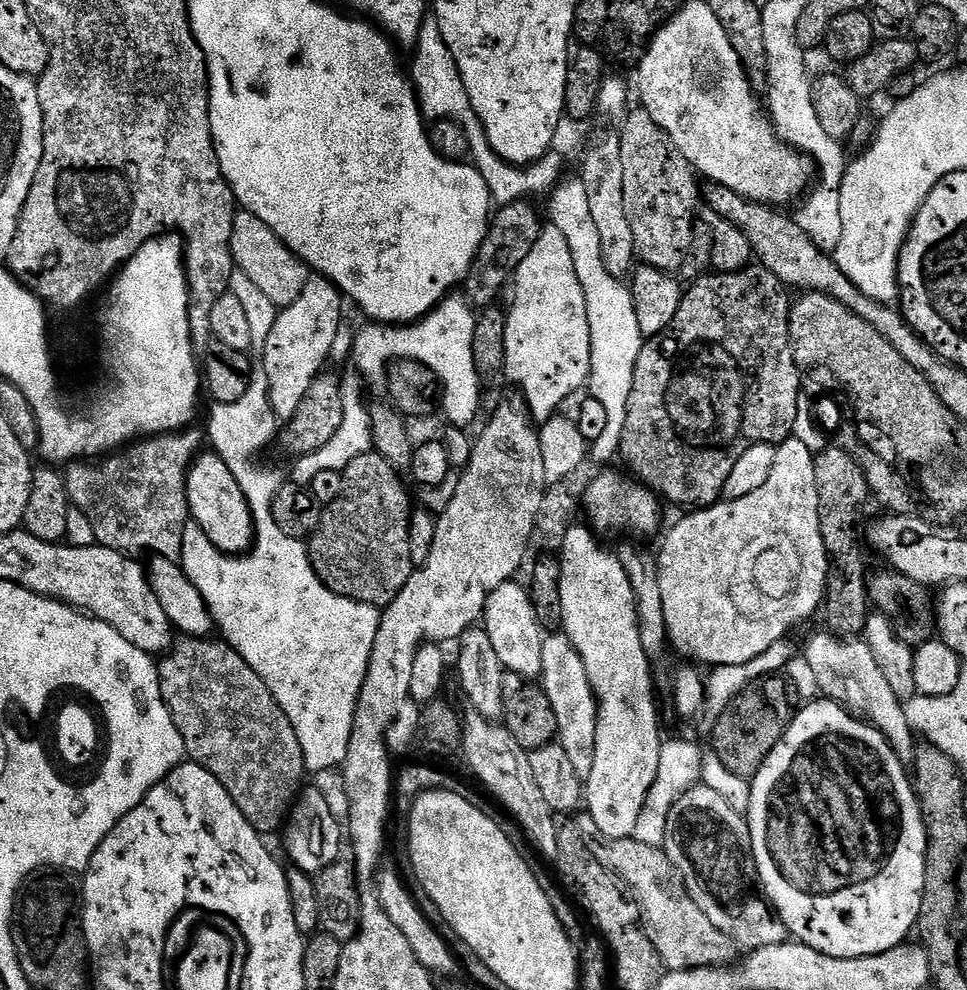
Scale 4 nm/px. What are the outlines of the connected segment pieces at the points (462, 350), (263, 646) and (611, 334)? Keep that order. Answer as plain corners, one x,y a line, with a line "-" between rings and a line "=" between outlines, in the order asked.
449,294
432,309
428,315
423,316
410,324
397,326
395,324
365,323
365,328
354,336
351,359
356,360
356,368
368,380
385,379
389,367
398,360
417,360
434,372
442,385
442,412
448,415
448,424
454,428
471,429
476,415
480,412
480,387
482,381
478,370
474,366
474,328
478,319
473,305
463,295
=
262,366
253,367
251,376
251,386
248,388
246,395
243,395
238,402
217,404
215,403
210,414
208,422
208,434
212,442
211,447
217,456
220,456
226,462
226,466
230,468
230,472
234,474
235,481
242,487
243,494
247,498
247,504
251,508
252,519
255,522
256,538
254,545
245,554
229,554
220,552
218,546
214,546
214,542
210,542
210,538
206,538
206,534
194,522
189,522
184,528
184,555
182,557
182,567
184,573
190,578
190,582
194,582
194,586
198,590
198,594
202,594
202,598
208,603
208,609
212,615
212,623
218,629
219,635
222,637
223,643
229,644
236,653
242,657
250,666
250,670
254,670
254,674
258,674
258,678
262,678
262,682
266,682
266,686
270,690
270,694
274,694
274,698
278,702
278,706
282,706
282,710
286,714
286,718
290,718
290,726
294,726
294,734
298,734
298,742
302,746
302,754
304,755
304,767
309,773
312,772
328,772
331,768
339,769
344,763
346,754
350,750
350,738
354,730
354,722
356,721
356,706
360,702
360,691
364,689
364,679
368,677
368,663
372,657
374,650
374,642
378,638
378,626
380,625
381,609
363,604
362,602
354,602
350,598
342,598
338,594
334,594
326,587
318,578
318,574
314,570
314,566
308,557
308,549
304,540
293,540
291,536
287,536
278,524
274,521
272,514
273,498
284,483
284,477
281,476
278,469
266,464
256,464
256,458
260,452
266,449
270,442
277,439
280,432
280,420
273,410
272,403
269,401
269,379
=
576,178
576,180
565,179
563,182
556,185
554,191
551,193
550,199
552,199
552,220
550,220
551,227
556,228
562,234
562,238
566,238
566,242
570,246
570,258
574,258
574,270
578,274
578,282
582,282
582,294
586,294
586,318
590,322
590,366
592,367
590,373
590,392
591,399
602,402
602,407
606,410
610,426
606,426
606,434
602,434
602,438
598,438
594,441
590,448
590,460
593,464
604,464
600,466
608,466
613,459
617,459
620,451
620,443
622,442
622,430
626,426
626,410
628,409
628,403
630,402
630,390
634,386
634,368
638,362
638,354
644,349
646,343
646,337
642,334
642,330
638,330
638,314
634,314
634,298
632,297
632,289
627,283
621,282
617,277
612,276
606,270
606,266
602,262
602,241
598,238
597,223
594,222
592,211
590,211
590,197
586,195
586,186
583,179

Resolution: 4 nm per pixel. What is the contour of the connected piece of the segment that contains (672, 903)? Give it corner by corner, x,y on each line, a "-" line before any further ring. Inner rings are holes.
634,838
617,841
616,848
619,879
634,888
645,914
660,923
661,936
653,935
651,941
664,961
665,969
688,972
692,968
722,968
737,959
738,946
730,937
722,934
722,930
718,930
710,918
706,918
692,896
689,881
677,861
671,860
664,848
646,846
646,842
638,842

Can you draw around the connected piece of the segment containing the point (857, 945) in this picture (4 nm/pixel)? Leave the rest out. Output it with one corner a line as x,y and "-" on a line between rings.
824,700
821,704
818,703
809,703
808,712
812,716
820,716
820,720
813,722
812,728
816,732
824,733
793,762
784,785
777,790
776,797
772,800
772,813
768,816
768,852
780,872
765,871
762,884
773,909
799,943
839,960
877,956
886,950
894,950
911,937
908,935
913,935
916,919
922,910
922,894
926,886
924,855
928,853
928,831
924,825
924,815
920,813
920,803
916,800
916,791
912,789
912,782
906,771
905,761
896,756
887,738
872,724
860,718
855,720
846,709
839,708
834,701

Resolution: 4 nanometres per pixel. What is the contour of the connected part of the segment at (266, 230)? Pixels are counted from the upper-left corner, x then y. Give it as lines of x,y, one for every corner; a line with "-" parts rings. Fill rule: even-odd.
240,210
237,211
234,218
234,230
232,231
232,257
236,263
236,267
242,274
246,274
250,278
250,282
254,282
254,286
258,286
258,290
262,290
262,294
266,294
266,298
270,298
270,302
275,304
277,309
289,308
291,304
302,294
302,290
306,290
306,282
310,275
310,269
303,260
299,260
285,244
274,234
274,230
270,230
270,226
266,226
266,222
262,222
262,218
258,218
254,214

